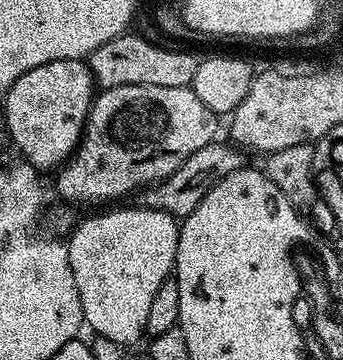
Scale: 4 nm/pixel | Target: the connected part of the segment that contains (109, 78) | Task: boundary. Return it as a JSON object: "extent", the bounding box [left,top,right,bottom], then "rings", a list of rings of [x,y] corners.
{"extent":[87,34,198,90],"rings":[[[126,34],[111,38],[111,42],[103,42],[99,50],[95,50],[87,58],[89,73],[93,75],[93,83],[104,90],[115,86],[183,86],[190,87],[195,78],[198,57],[189,52],[180,52],[180,47],[164,48],[161,44],[152,44],[145,36]]]}

